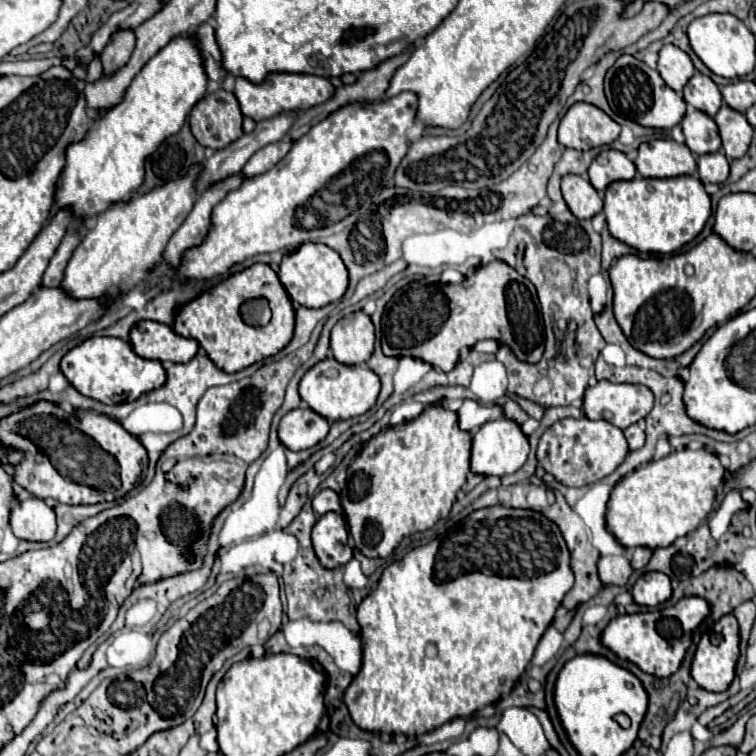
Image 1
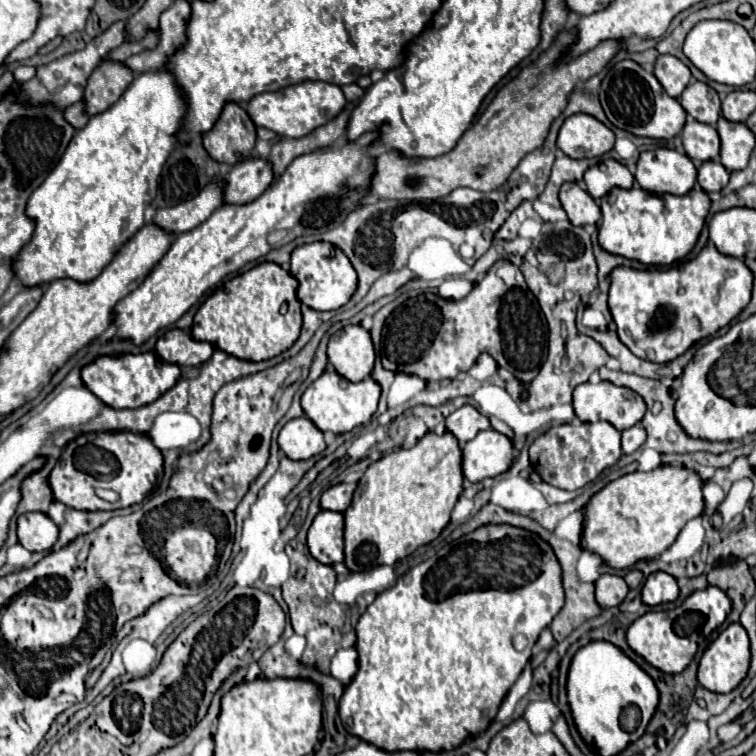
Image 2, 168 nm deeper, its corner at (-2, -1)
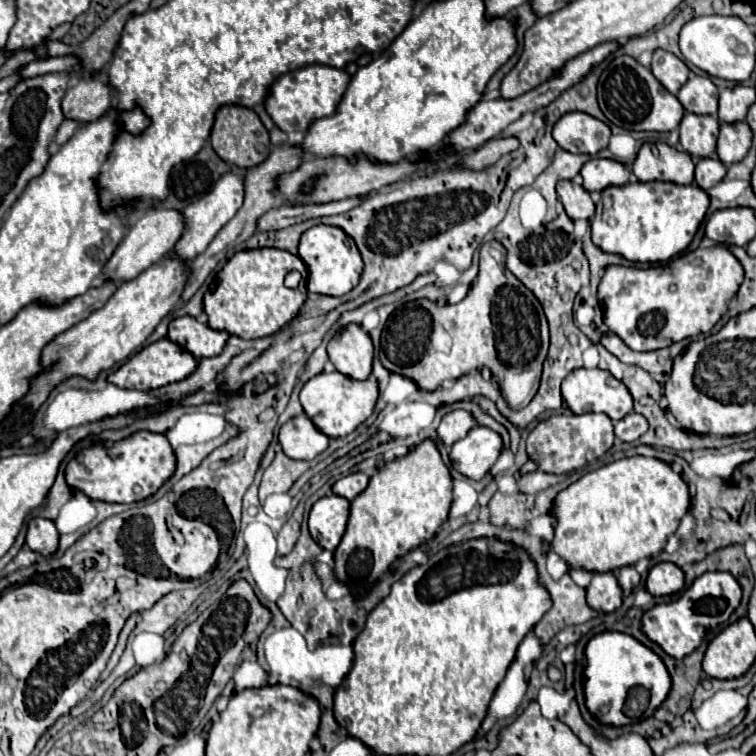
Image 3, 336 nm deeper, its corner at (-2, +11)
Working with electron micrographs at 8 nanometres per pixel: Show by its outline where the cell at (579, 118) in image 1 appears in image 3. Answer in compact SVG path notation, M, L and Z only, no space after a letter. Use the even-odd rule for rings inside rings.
M568 112L556 122L552 136L568 152L594 156L608 146L610 128L586 112Z

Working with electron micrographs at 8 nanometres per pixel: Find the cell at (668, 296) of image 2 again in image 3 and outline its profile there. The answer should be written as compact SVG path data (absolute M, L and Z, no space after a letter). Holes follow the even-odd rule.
M712 246L650 268L608 266L598 286L598 298L604 308L606 326L632 350L648 352L710 332L728 312L740 280L744 280L744 268L740 268L736 256L726 246Z

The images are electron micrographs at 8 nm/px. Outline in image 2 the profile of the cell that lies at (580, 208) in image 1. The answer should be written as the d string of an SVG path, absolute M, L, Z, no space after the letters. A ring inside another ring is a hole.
M572 182L562 184L560 204L566 210L566 214L574 226L586 226L586 224L600 222L600 206L578 184L572 184Z

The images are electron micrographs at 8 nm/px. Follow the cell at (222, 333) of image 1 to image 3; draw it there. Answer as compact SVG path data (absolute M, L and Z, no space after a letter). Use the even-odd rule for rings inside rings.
M276 248L236 252L218 272L216 284L204 294L204 312L208 314L208 326L248 340L276 334L280 328L288 326L306 300L306 284L300 284L294 290L284 286L284 276L290 270L304 274L304 280L308 276L304 262L290 252Z

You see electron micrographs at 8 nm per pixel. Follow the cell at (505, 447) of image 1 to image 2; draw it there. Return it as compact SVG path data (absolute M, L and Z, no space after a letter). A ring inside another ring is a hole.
M492 428L480 432L474 440L464 444L464 448L462 448L462 474L470 482L482 482L484 478L494 478L494 476L506 472L512 466L512 462L514 462L512 442L504 434L500 434Z

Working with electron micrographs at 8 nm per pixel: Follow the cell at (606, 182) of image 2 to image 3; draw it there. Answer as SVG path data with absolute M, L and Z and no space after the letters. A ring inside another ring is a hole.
M592 158L582 166L580 174L584 178L582 186L588 192L600 192L606 186L622 186L630 178L630 170L612 158Z

